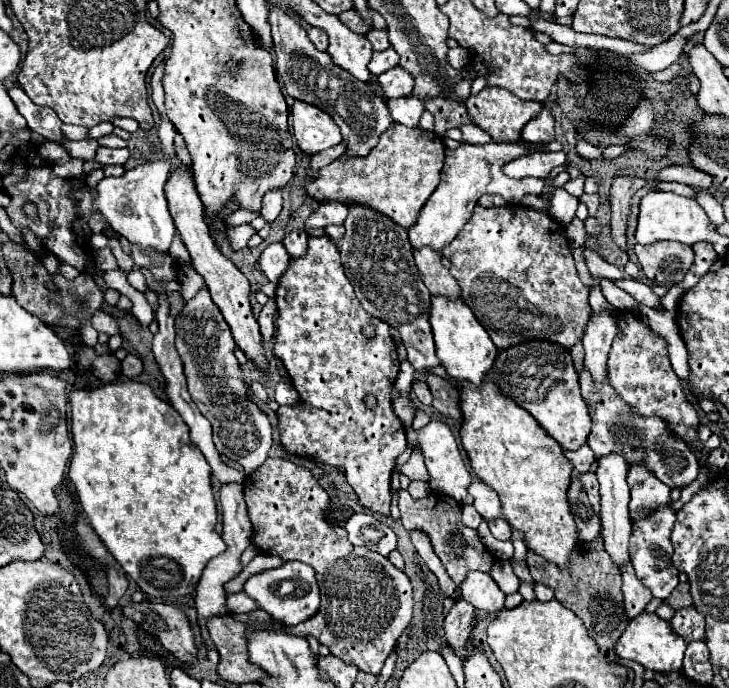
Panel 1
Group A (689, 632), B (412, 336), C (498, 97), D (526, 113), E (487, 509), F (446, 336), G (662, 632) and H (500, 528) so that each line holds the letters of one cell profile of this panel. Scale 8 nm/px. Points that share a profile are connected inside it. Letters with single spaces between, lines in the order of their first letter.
A
B
C D
E
F
G
H

